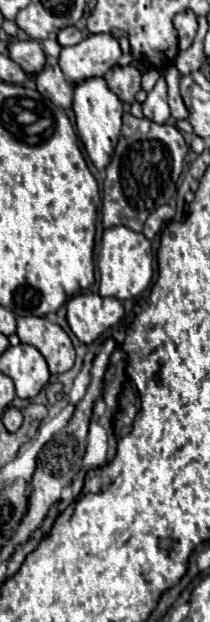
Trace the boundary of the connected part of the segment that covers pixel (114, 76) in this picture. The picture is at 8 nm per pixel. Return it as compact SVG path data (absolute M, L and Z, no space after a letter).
M113 66L105 80L123 102L135 102L135 94L141 90L141 72L135 66Z

